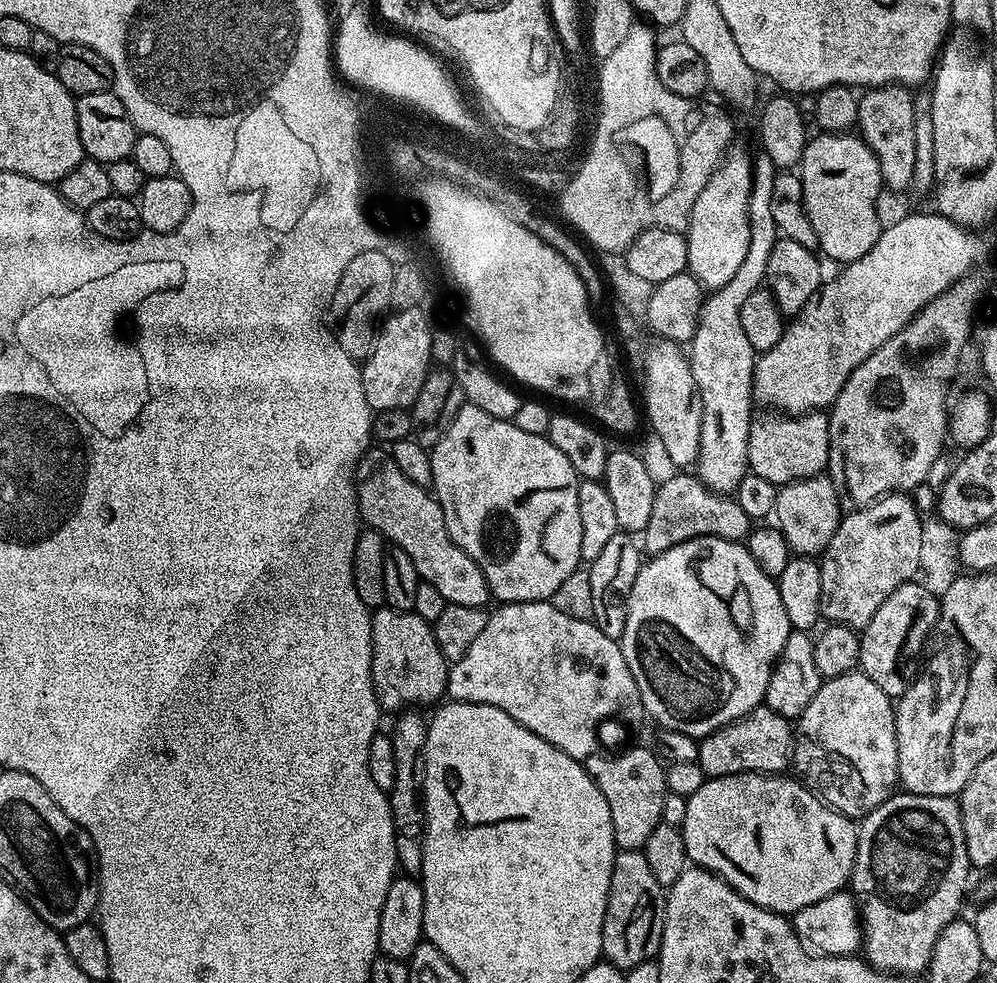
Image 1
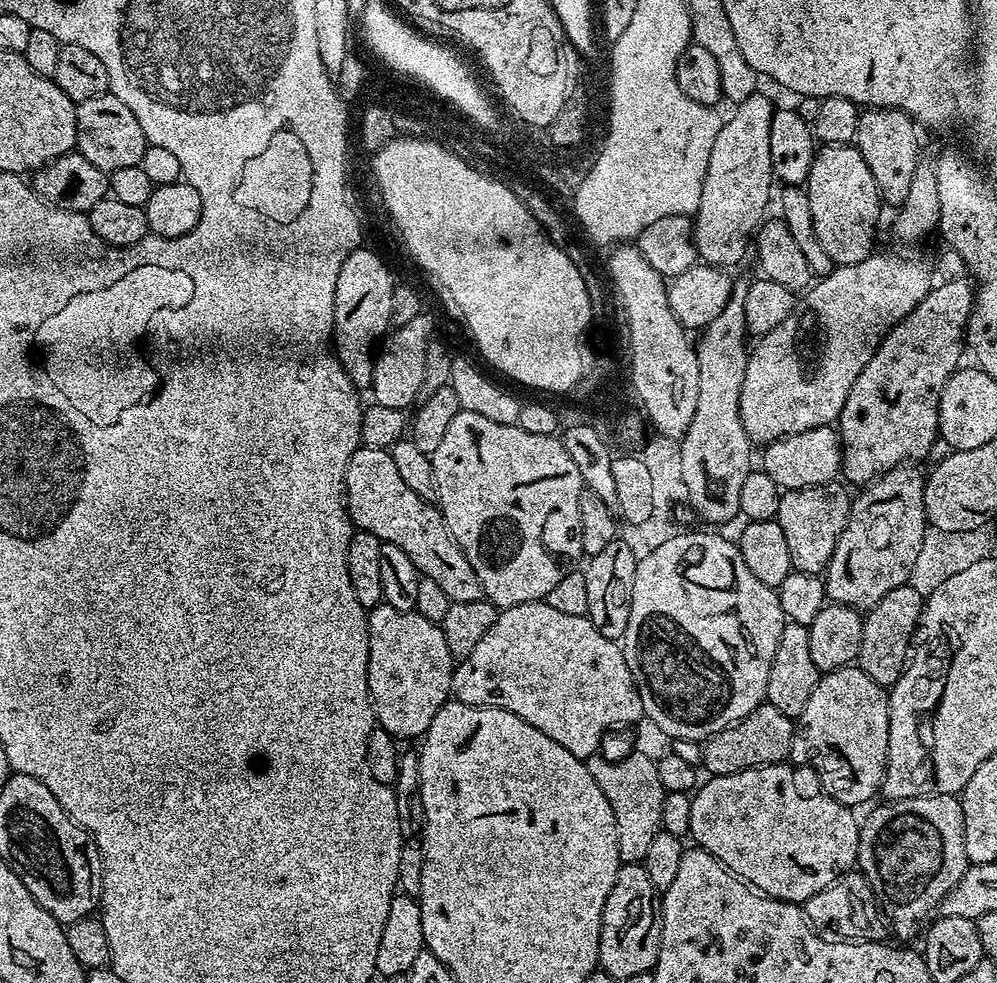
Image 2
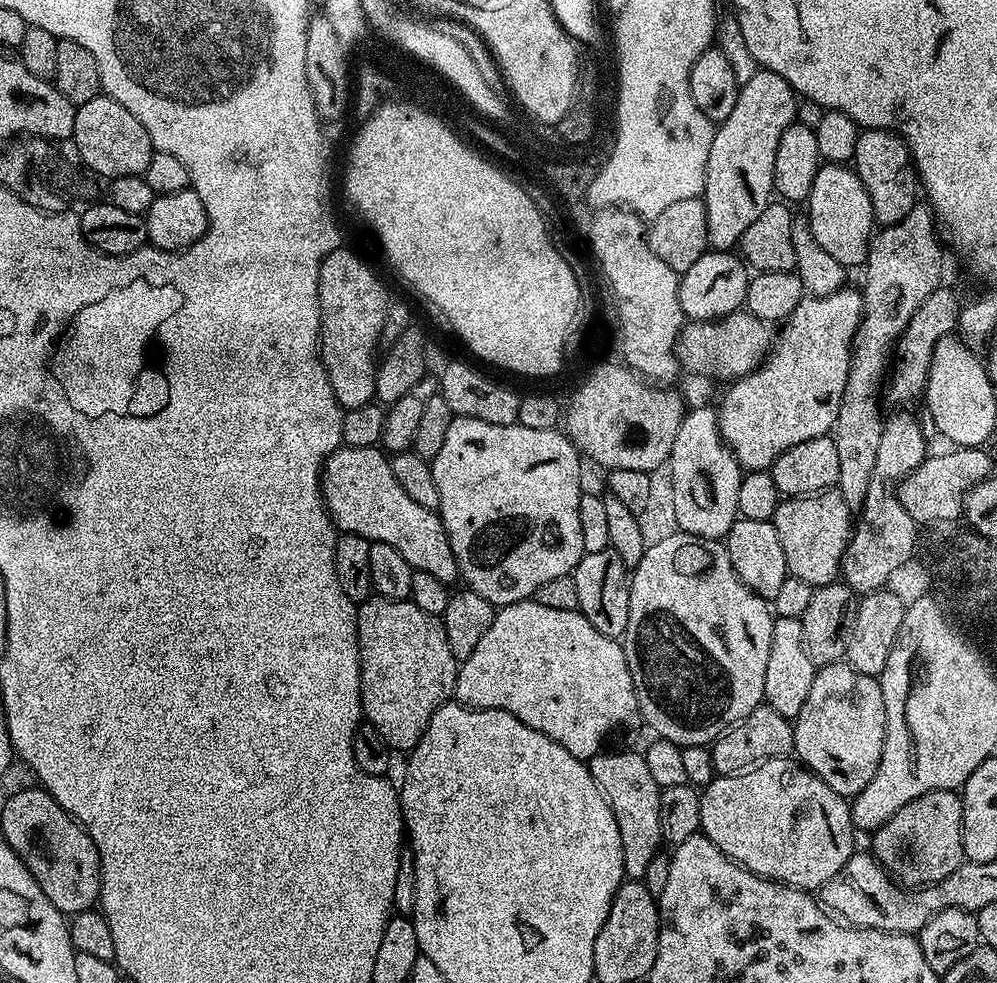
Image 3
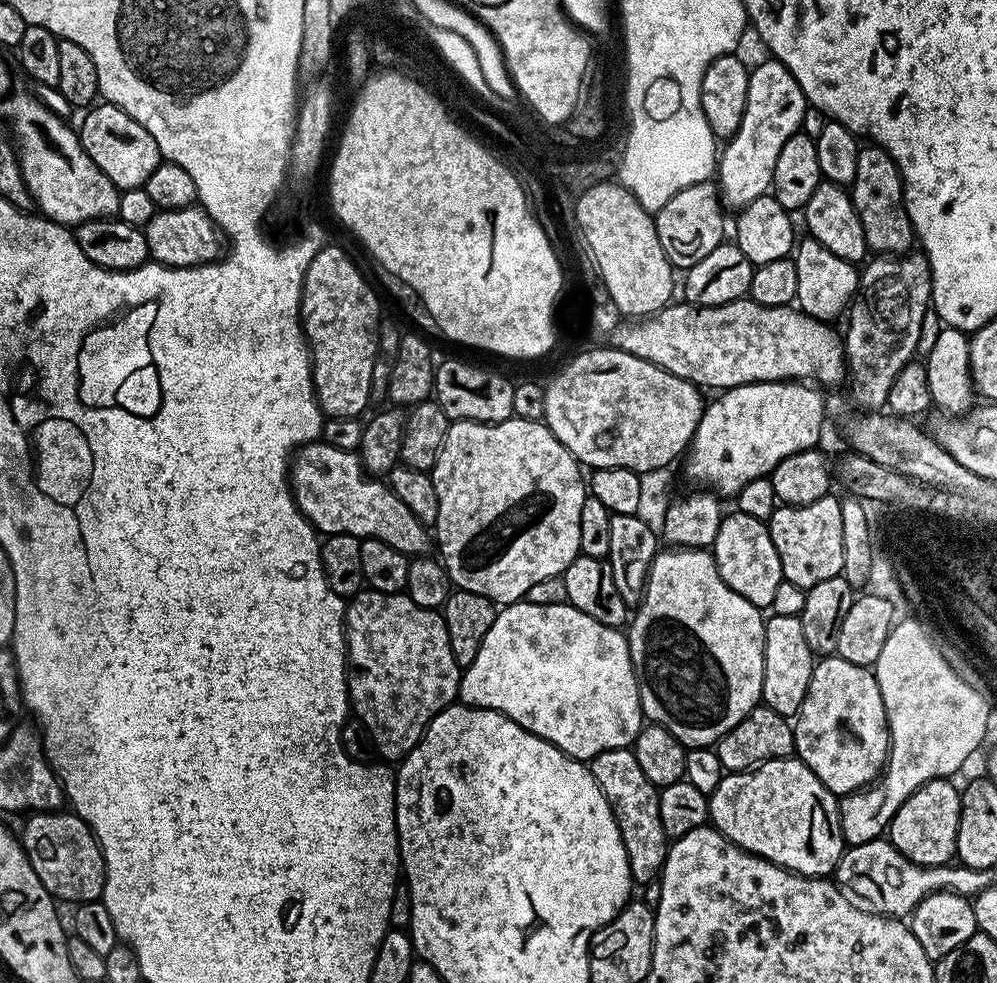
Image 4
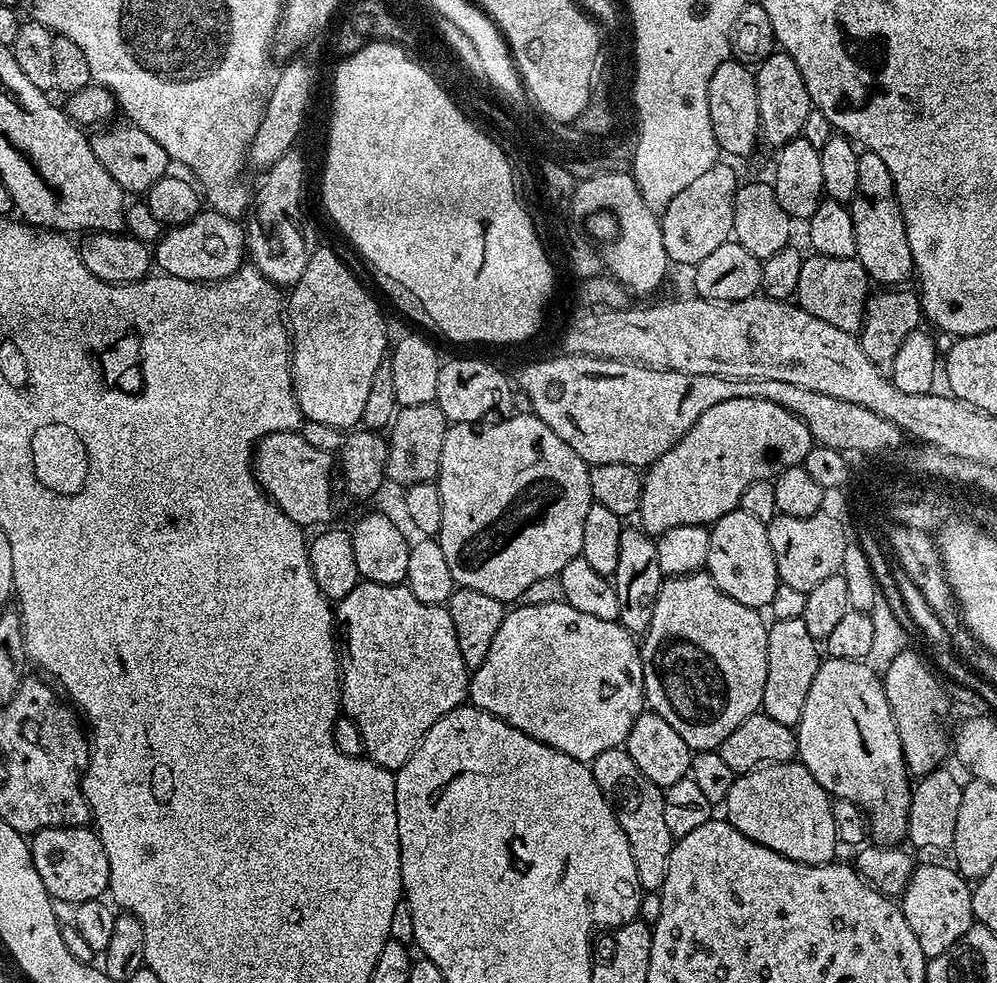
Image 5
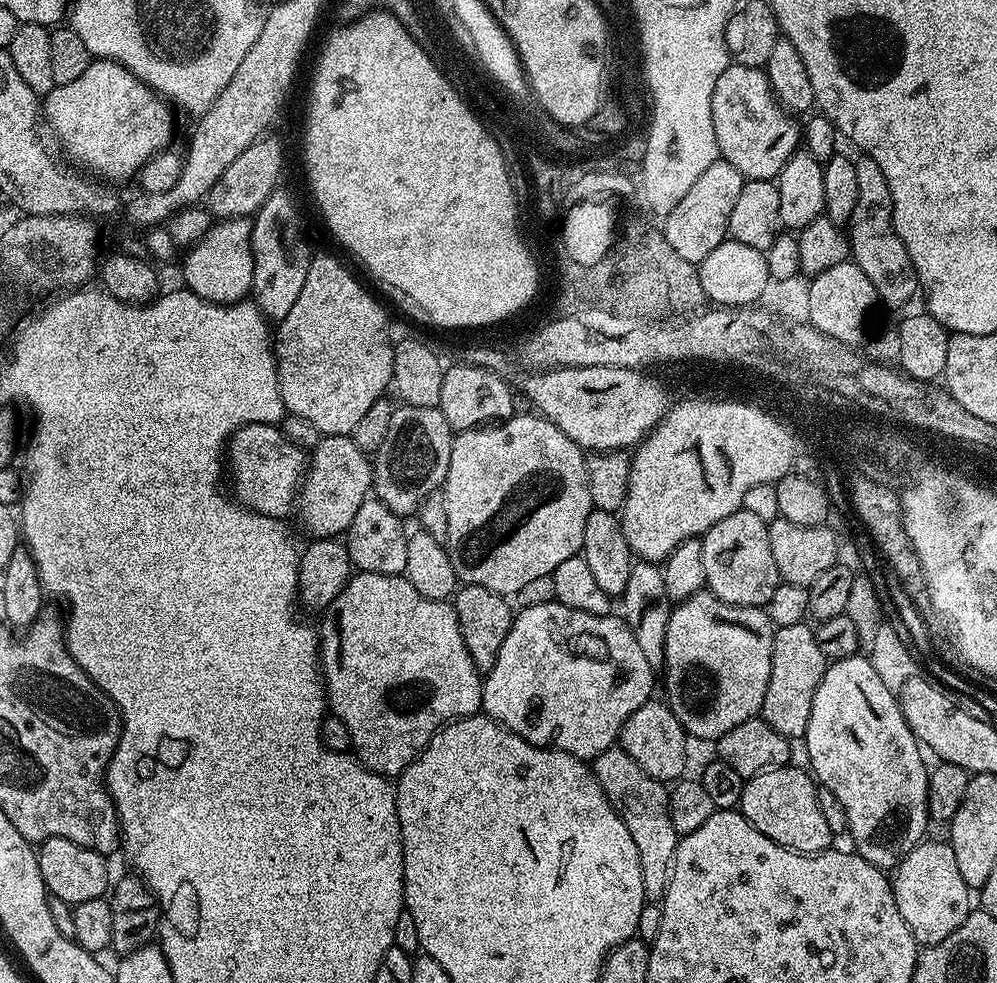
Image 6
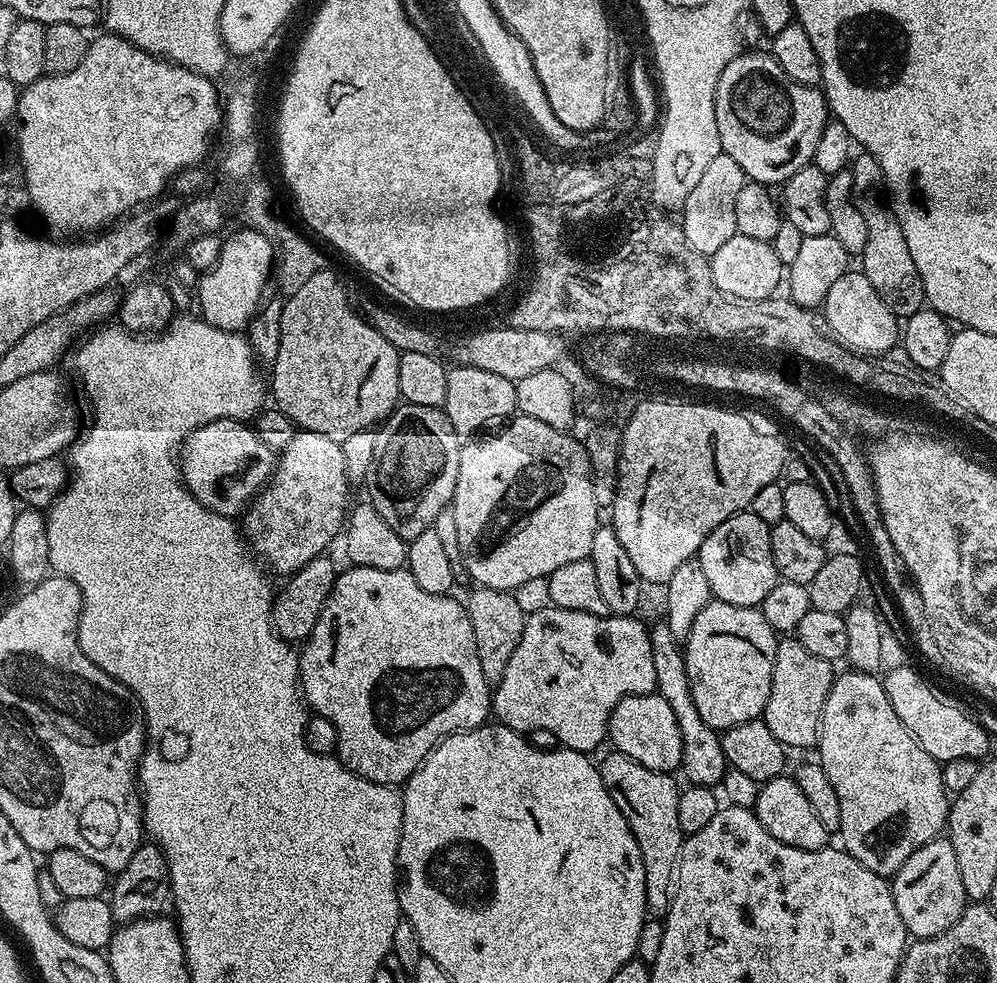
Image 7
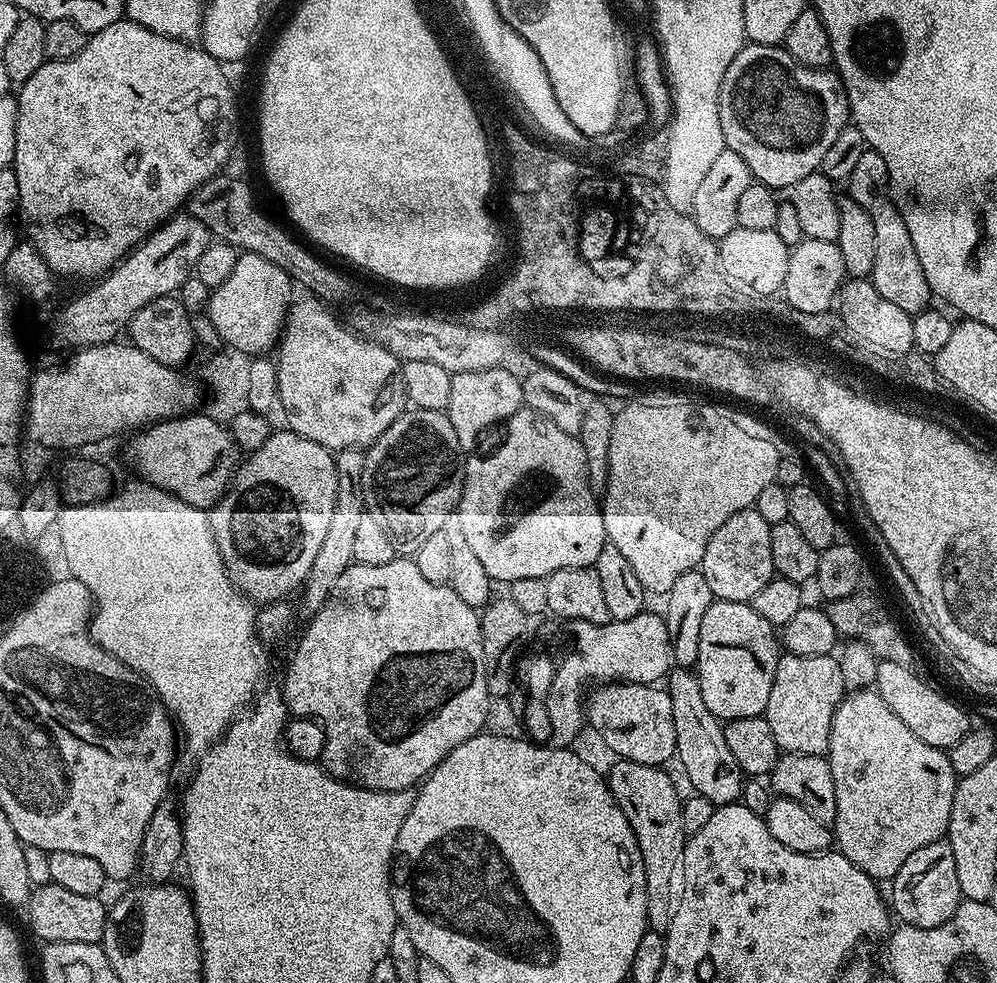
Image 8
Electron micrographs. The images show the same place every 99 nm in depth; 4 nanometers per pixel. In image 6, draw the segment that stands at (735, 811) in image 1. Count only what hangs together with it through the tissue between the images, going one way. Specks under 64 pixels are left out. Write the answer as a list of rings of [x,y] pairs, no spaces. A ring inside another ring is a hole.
[[[792,767],[775,768],[766,770],[757,776],[747,777],[743,781],[738,810],[754,826],[754,830],[766,834],[766,838],[770,838],[790,850],[815,854],[831,849],[834,837],[830,826],[826,826],[826,817],[822,815],[822,806],[818,806],[817,781],[805,769],[804,773],[802,769]]]

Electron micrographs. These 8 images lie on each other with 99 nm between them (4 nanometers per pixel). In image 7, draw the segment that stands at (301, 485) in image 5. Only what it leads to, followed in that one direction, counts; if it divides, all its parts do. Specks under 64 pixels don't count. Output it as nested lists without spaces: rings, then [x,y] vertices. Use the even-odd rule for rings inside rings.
[[[215,420],[206,426],[196,428],[180,445],[180,475],[182,483],[189,492],[193,492],[196,501],[202,502],[211,512],[216,512],[221,518],[239,517],[248,505],[256,499],[264,485],[272,479],[276,471],[277,453],[272,451],[262,438],[258,438],[255,427],[238,420]]]

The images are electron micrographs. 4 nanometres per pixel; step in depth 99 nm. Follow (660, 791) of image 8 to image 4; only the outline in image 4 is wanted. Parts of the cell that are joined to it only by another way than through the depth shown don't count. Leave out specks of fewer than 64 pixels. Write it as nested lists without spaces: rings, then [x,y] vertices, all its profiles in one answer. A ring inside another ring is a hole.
[[[632,748],[606,750],[590,761],[590,767],[618,822],[633,881],[640,886],[649,884],[663,872],[670,847],[670,837],[662,830],[662,814],[658,814],[660,793],[656,785],[646,778],[642,766],[638,766],[638,758]]]

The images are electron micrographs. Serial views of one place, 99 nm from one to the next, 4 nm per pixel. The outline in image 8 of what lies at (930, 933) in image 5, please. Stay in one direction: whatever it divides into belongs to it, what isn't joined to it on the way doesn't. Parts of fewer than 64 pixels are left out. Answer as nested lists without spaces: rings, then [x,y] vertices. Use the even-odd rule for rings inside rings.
[[[936,840],[930,846],[922,846],[922,850],[914,850],[914,854],[902,862],[902,870],[892,877],[890,887],[890,908],[900,924],[919,928],[942,926],[942,922],[951,918],[962,903],[958,870],[954,870],[954,850],[950,850],[944,840]]]

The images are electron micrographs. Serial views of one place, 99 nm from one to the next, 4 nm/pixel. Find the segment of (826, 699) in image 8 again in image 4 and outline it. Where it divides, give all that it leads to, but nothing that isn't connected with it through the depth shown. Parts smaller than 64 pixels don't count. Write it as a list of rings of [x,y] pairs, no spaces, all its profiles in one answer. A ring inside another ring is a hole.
[[[769,615],[764,621],[764,665],[762,666],[762,704],[789,718],[795,717],[810,686],[814,654],[806,646],[799,616]]]

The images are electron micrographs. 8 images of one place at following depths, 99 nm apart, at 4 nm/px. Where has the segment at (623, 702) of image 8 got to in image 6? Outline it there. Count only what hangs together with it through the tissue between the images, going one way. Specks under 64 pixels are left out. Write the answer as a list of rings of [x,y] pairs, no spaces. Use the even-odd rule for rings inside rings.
[[[653,698],[634,710],[634,714],[630,714],[624,729],[620,731],[618,744],[626,750],[626,754],[630,754],[630,758],[634,758],[634,762],[638,762],[638,766],[642,766],[642,770],[646,770],[646,774],[650,774],[650,778],[661,782],[676,782],[685,775],[690,740],[667,703],[660,701],[659,704],[658,700]]]

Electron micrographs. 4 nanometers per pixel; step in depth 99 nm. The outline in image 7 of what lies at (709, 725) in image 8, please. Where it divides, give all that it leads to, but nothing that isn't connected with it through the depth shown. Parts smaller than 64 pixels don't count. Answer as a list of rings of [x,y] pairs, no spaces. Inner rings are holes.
[[[667,623],[651,625],[648,633],[650,646],[654,650],[654,674],[656,675],[656,692],[670,702],[670,710],[674,710],[674,718],[682,734],[682,772],[688,775],[689,785],[702,784],[716,786],[721,783],[726,771],[724,755],[717,729],[706,726],[698,714],[698,706],[694,706],[694,698],[690,694],[690,678],[686,676],[686,662],[681,641],[670,634]]]

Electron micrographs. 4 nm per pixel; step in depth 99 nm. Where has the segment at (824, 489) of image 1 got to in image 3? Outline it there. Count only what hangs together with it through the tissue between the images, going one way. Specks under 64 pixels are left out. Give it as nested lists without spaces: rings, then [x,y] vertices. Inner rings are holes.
[[[838,490],[815,492],[813,496],[794,496],[781,499],[778,510],[771,518],[774,530],[778,530],[778,542],[782,546],[782,554],[786,558],[788,574],[794,578],[802,578],[802,582],[810,582],[813,588],[823,584],[837,583],[842,572],[844,552],[854,531],[854,512],[849,508],[846,498]]]

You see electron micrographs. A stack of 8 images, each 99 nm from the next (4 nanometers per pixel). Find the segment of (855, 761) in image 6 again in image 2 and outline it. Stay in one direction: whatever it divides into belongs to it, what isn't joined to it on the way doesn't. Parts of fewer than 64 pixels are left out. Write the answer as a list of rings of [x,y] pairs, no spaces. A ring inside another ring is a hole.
[[[859,666],[823,673],[814,686],[814,694],[810,694],[810,702],[806,702],[806,710],[802,710],[795,721],[791,759],[797,765],[815,770],[820,784],[835,800],[846,798],[846,804],[850,806],[852,794],[848,792],[852,792],[852,788],[864,788],[865,798],[871,801],[881,791],[888,761],[888,697],[882,685],[874,682]]]

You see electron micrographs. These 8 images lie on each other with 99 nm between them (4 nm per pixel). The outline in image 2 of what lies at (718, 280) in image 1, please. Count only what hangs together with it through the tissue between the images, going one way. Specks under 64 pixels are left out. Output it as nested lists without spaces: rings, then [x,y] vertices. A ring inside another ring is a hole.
[[[757,94],[746,98],[746,102],[735,105],[731,109],[732,117],[725,119],[718,130],[718,138],[714,138],[714,150],[710,150],[710,162],[706,170],[706,178],[702,182],[702,198],[698,202],[698,210],[694,214],[694,227],[692,233],[696,239],[696,255],[705,264],[715,264],[717,266],[729,266],[728,264],[736,264],[744,256],[744,251],[749,251],[750,245],[754,240],[754,233],[759,229],[762,221],[765,219],[764,211],[768,208],[768,199],[773,199],[774,188],[772,192],[772,184],[774,185],[774,177],[772,175],[772,163],[770,162],[770,124],[772,122],[772,113],[774,104],[771,104],[763,94]]]

